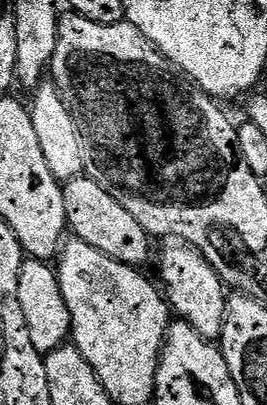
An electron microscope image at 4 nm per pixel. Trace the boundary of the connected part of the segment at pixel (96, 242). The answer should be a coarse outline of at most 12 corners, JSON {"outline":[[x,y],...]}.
{"outline":[[92,177],[63,185],[70,232],[143,267],[152,238]]}

